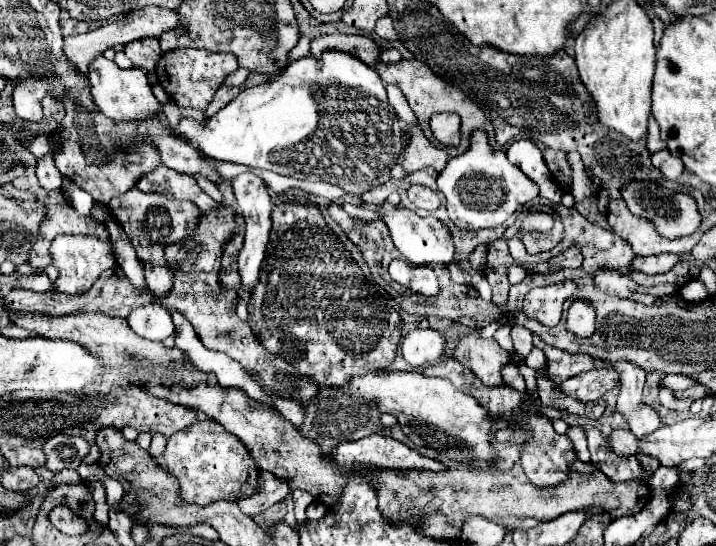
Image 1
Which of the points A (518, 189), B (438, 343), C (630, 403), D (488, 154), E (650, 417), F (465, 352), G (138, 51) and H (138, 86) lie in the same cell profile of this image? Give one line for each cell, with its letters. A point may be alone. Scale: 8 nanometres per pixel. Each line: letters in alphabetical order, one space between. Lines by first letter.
A D
B
C E
F
G
H

